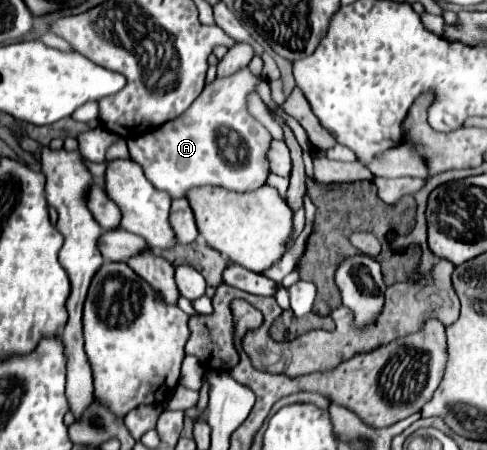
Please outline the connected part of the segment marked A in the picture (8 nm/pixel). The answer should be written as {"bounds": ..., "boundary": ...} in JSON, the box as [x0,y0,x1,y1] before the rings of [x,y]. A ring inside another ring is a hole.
{"bounds":[128,67,272,199],"boundary":[[[242,67],[238,73],[206,85],[202,95],[178,119],[168,121],[152,133],[128,139],[132,161],[144,169],[146,179],[156,189],[166,191],[172,199],[186,197],[192,187],[204,185],[236,193],[250,193],[256,187],[266,185],[270,175],[270,161],[266,155],[270,151],[272,135],[248,113],[248,95],[256,91],[260,81],[262,77],[254,75],[250,67]],[[222,129],[226,133],[220,133]],[[220,135],[238,135],[240,147],[222,149],[218,143]]]}

